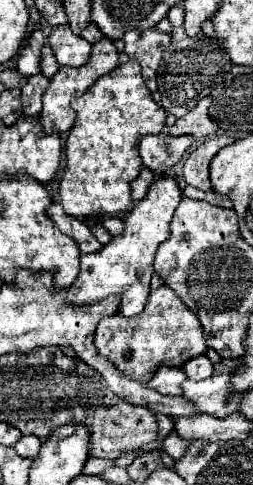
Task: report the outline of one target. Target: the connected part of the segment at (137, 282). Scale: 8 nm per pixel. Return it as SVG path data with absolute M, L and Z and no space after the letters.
M159 177L149 187L145 199L141 199L125 217L123 233L115 235L107 245L103 245L101 251L81 257L81 271L67 289L67 301L71 305L91 305L109 295L119 295L121 303L117 313L123 317L139 315L149 295L157 247L169 237L169 223L179 199L181 189L177 187L177 181L173 177Z

